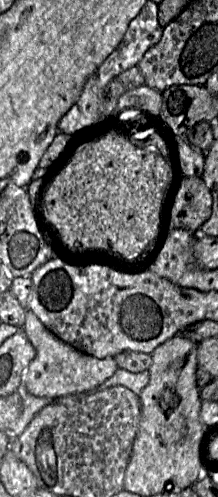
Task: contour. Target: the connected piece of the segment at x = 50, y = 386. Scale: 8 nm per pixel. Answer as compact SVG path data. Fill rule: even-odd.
M30 310L26 312L22 330L36 350L36 356L25 372L23 385L36 397L58 398L92 390L109 379L118 368L114 357L98 359L60 340Z

